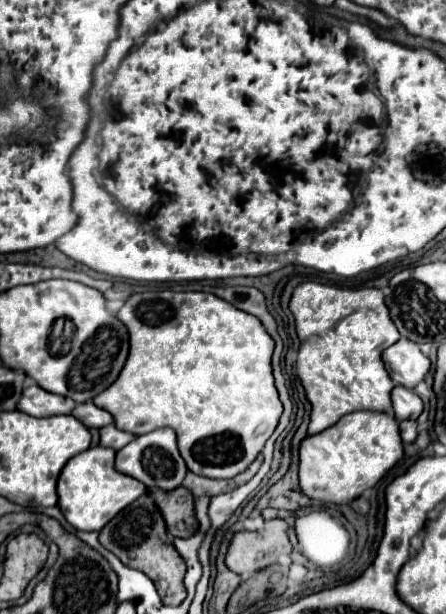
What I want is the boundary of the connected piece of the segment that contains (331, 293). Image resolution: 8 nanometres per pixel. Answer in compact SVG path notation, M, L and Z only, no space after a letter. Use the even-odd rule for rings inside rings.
M301 283L295 287L291 303L291 313L295 315L297 335L301 339L299 357L297 357L297 375L307 391L307 399L313 405L311 423L307 435L317 435L333 427L341 417L355 411L389 411L391 409L391 391L393 381L383 365L383 351L401 339L399 331L393 327L389 309L381 297L379 289L337 289L323 283Z

